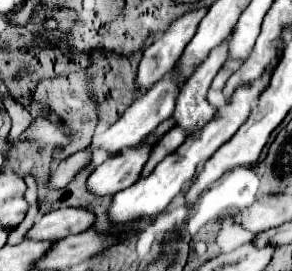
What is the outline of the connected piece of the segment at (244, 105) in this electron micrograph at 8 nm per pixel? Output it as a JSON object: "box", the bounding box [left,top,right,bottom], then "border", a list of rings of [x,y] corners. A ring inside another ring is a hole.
{"box":[109,74,271,226],"border":[[[267,74],[267,82],[255,82],[255,86],[239,86],[239,90],[235,90],[235,98],[231,98],[231,102],[219,106],[213,120],[209,120],[203,128],[199,128],[195,134],[191,134],[177,150],[167,154],[149,176],[139,178],[139,182],[135,182],[135,186],[129,186],[127,190],[121,190],[119,194],[115,194],[111,210],[109,210],[111,222],[127,226],[129,220],[153,220],[157,214],[161,214],[167,208],[167,204],[183,190],[185,182],[191,182],[199,162],[211,158],[215,154],[215,150],[219,146],[223,146],[239,130],[239,126],[249,116],[251,108],[255,106],[257,98],[261,96],[261,92],[269,86],[269,78],[271,78],[271,74]]]}

